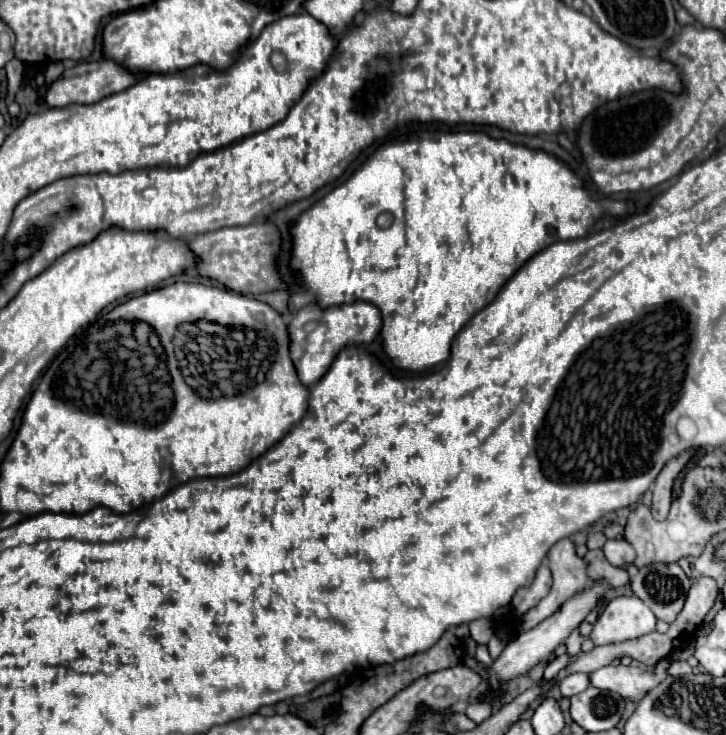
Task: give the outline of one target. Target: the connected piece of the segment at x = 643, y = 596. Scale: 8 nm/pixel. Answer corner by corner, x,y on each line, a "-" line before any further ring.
653,563
641,567
639,573
631,577
633,593
665,623
675,621
683,609
689,587
691,581
677,563

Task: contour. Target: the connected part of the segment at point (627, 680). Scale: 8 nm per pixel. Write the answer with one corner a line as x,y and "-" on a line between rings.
671,657
657,661
653,669
643,669
637,665
607,665
591,673
591,685
607,691
619,693
623,699
637,703
647,691
659,685
667,677
667,669
671,665

